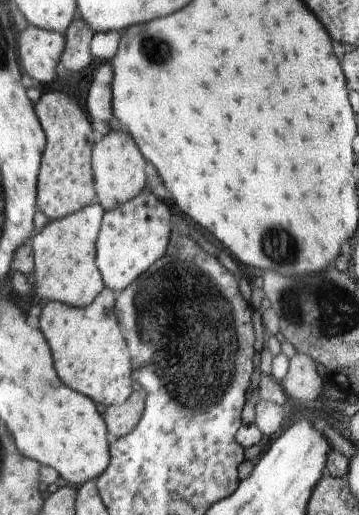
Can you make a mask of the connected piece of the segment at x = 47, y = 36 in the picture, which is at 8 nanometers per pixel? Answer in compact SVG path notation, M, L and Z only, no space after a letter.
M28 25L17 33L18 57L22 70L42 84L57 78L56 68L65 50L65 36L52 30Z

